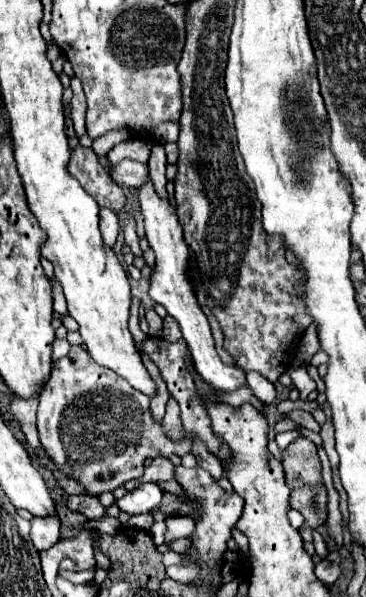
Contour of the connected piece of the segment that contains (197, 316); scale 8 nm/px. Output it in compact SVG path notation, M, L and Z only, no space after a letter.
M148 181L148 185L140 187L138 199L140 199L140 207L142 207L144 225L146 225L146 239L152 247L152 251L156 253L156 265L154 265L152 277L150 277L152 301L164 305L168 315L174 317L176 323L180 325L180 331L182 331L184 341L188 343L188 351L192 355L194 367L206 383L210 383L216 391L236 391L236 389L244 387L246 371L240 367L230 367L230 365L222 363L220 355L216 353L208 317L204 315L204 311L196 299L196 293L194 293L194 283L192 283L192 275L190 275L190 267L188 267L190 247L186 245L186 241L182 237L182 227L178 223L174 209L170 207L168 199L160 199L156 195L152 181Z

